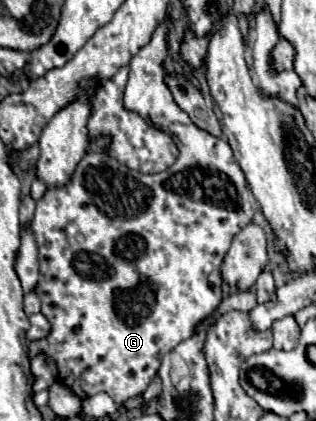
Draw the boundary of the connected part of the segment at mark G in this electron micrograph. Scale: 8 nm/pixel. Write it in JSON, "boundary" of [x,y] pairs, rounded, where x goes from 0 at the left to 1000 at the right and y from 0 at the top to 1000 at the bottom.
{"boundary":[[[525,40],[500,59],[500,69],[487,74],[475,102],[462,112],[449,112],[437,121],[437,131],[411,145],[411,183],[405,183],[399,221],[392,221],[399,259],[430,264],[462,287],[481,287],[481,297],[494,297],[494,302],[506,302],[532,316],[551,316],[570,330],[570,373],[532,401],[532,430],[525,430],[525,416],[513,420],[513,411],[449,416],[437,406],[392,406],[392,392],[380,392],[367,378],[335,368],[329,349],[335,349],[342,330],[316,325],[297,340],[285,340],[272,373],[253,382],[253,392],[247,392],[247,401],[228,420],[228,435],[215,444],[196,444],[196,449],[152,449],[146,463],[114,482],[114,511],[108,511],[101,534],[95,534],[95,549],[101,549],[101,558],[114,568],[114,582],[120,582],[120,620],[127,620],[127,667],[120,667],[114,686],[120,686],[120,705],[133,715],[133,743],[146,748],[146,758],[158,758],[158,777],[165,777],[152,800],[139,800],[127,810],[108,810],[95,819],[95,848],[114,843],[120,834],[158,843],[171,853],[177,872],[184,872],[190,905],[203,914],[215,914],[253,948],[272,948],[272,943],[304,938],[316,929],[335,929],[361,948],[367,962],[386,962],[392,952],[405,952],[418,943],[437,943],[462,929],[462,919],[481,910],[481,900],[500,886],[506,853],[519,848],[519,838],[551,829],[551,819],[563,819],[570,810],[595,805],[614,791],[620,767],[633,758],[658,753],[677,739],[677,729],[696,724],[696,715],[703,715],[703,648],[696,648],[696,639],[703,639],[703,620],[715,610],[715,591],[728,591],[728,572],[785,530],[797,530],[797,515],[804,515],[804,468],[791,463],[791,449],[778,439],[766,401],[753,401],[753,392],[741,382],[741,363],[734,363],[728,344],[715,344],[709,330],[690,330],[690,325],[627,306],[601,287],[595,268],[563,259],[551,230],[538,230],[538,211],[525,211],[519,150],[532,140],[532,78],[538,74],[544,74],[544,50]]]}

